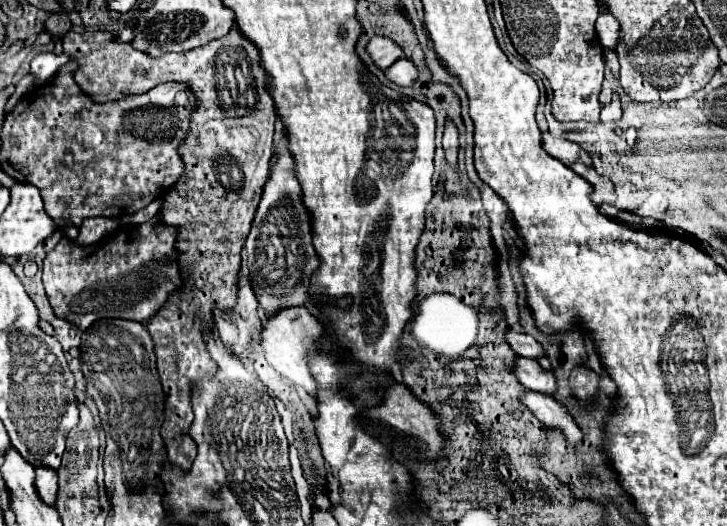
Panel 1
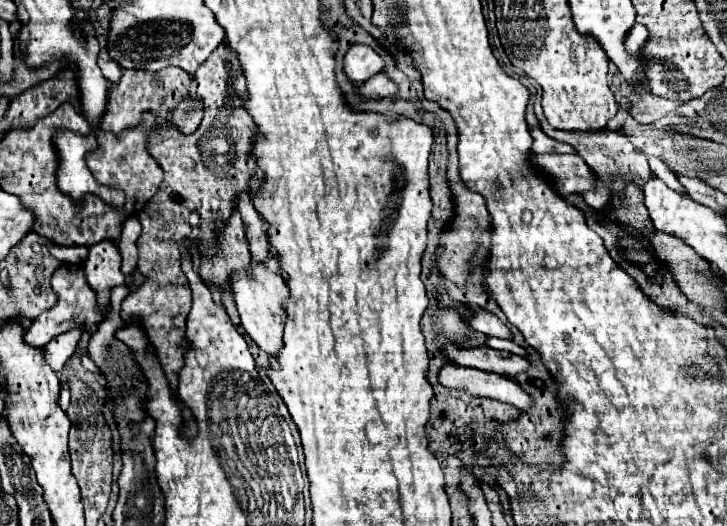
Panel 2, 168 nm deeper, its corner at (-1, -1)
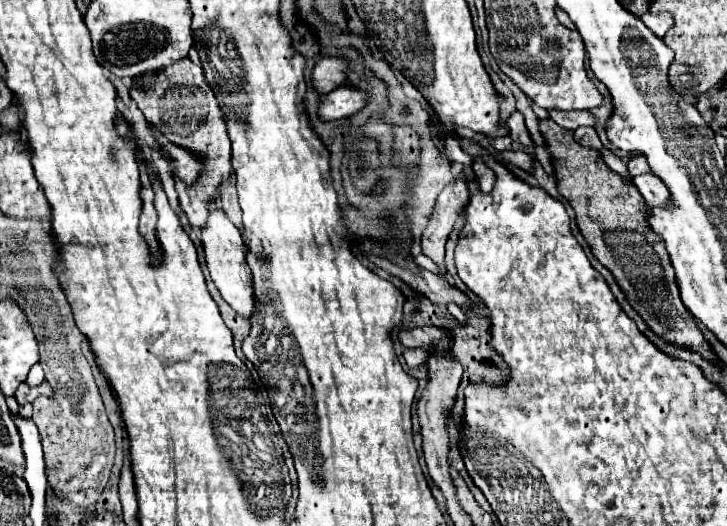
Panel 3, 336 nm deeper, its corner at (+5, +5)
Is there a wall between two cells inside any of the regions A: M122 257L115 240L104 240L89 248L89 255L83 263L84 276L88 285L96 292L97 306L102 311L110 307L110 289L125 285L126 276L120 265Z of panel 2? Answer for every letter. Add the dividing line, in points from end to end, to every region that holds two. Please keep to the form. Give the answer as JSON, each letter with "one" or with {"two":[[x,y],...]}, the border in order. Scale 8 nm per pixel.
{"A":"one"}

